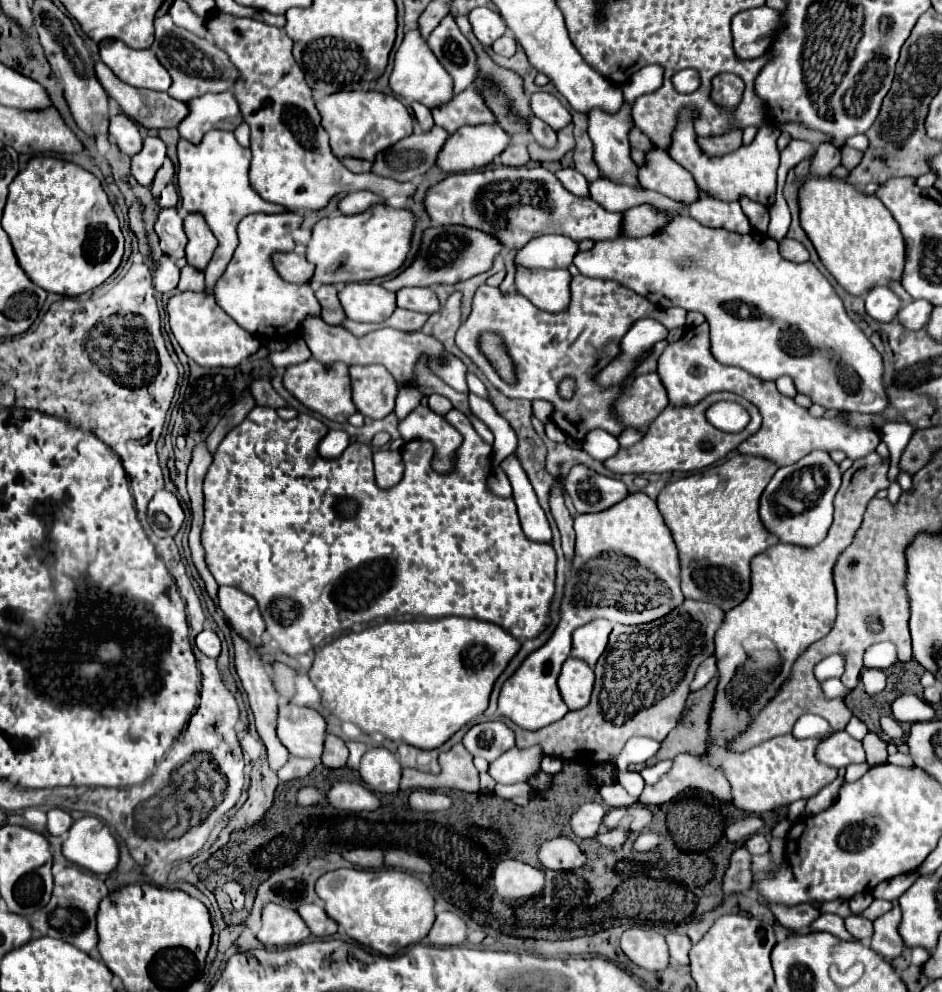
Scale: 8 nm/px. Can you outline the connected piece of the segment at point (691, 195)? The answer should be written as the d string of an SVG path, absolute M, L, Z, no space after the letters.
M649 149L645 163L639 165L637 179L645 189L653 189L673 201L691 205L699 197L699 189L691 179L691 173L675 163L665 149Z

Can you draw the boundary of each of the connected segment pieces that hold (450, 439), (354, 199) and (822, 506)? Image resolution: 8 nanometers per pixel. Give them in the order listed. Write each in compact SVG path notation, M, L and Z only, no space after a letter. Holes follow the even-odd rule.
M427 405L415 407L399 423L399 431L405 441L429 439L433 443L435 448L433 470L440 474L447 474L453 469L456 452L463 438L444 417L433 413Z
M357 191L357 193L349 193L347 197L343 197L339 201L339 211L345 215L357 215L357 213L363 213L365 209L369 209L377 203L383 203L383 199L377 197L375 193Z
M811 451L789 467L779 467L761 495L761 519L765 527L779 537L781 543L813 547L821 543L833 521L833 497L841 485L839 465L825 451ZM803 483L815 483L815 491L807 491Z

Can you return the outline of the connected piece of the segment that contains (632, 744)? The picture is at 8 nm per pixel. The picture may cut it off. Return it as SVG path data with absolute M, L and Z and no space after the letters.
M633 737L628 740L616 759L617 781L621 781L619 779L619 769L621 767L627 767L631 763L645 763L647 759L651 759L657 753L657 749L659 749L659 743L655 739L649 739L649 737Z

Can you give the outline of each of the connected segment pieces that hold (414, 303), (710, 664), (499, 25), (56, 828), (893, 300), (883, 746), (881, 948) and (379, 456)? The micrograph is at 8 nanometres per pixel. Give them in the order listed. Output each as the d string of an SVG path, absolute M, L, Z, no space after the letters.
M405 287L397 291L397 307L431 315L439 309L439 299L431 287Z
M709 657L705 663L699 665L699 669L695 673L695 679L691 683L691 691L697 691L697 689L705 687L715 675L717 675L717 659L715 657Z
M475 7L469 13L469 21L473 25L473 33L483 45L491 45L495 39L499 39L505 33L505 21L497 11L491 11L489 7Z
M63 809L47 811L47 831L51 835L65 835L71 823L73 823L73 819L67 811L63 811Z
M875 285L865 295L865 307L873 319L889 323L897 317L897 311L901 309L901 299L887 285Z
M867 733L867 737L863 739L863 747L867 753L869 765L877 765L877 763L887 761L887 741L879 739L875 733Z
M893 907L889 913L885 913L873 921L875 933L871 939L871 949L877 951L879 955L883 955L885 959L893 959L893 957L901 955L905 949L901 943L901 935L897 933L899 921L901 921L899 907Z
M391 449L375 451L373 465L375 465L375 483L381 489L395 487L403 477L403 459L399 451Z

